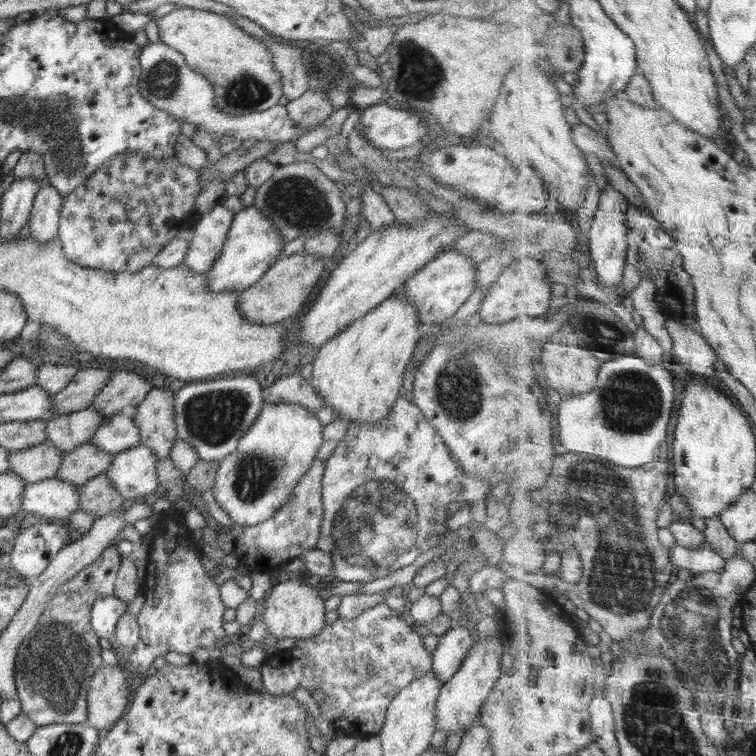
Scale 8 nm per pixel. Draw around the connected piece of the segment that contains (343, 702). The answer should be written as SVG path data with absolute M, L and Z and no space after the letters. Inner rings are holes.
M385 602L363 610L356 618L339 616L334 623L325 624L315 637L299 640L291 649L271 654L260 668L263 690L273 695L292 695L296 688L305 688L309 692L312 689L322 690L325 699L319 708L323 718L337 731L356 739L378 736L392 699L413 680L433 671L432 652L424 647L420 631L422 629L412 623L406 613L390 609Z

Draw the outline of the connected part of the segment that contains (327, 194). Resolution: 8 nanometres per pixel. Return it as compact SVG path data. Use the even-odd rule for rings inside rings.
M296 161L279 165L272 178L266 180L256 190L253 205L271 220L288 242L296 238L312 238L321 232L332 229L341 240L345 222L345 205L342 201L342 188L330 180L313 162Z

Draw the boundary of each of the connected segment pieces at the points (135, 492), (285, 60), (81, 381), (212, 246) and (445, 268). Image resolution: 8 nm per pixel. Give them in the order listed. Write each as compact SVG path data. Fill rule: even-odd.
M142 445L113 456L105 474L124 500L143 501L158 488L156 456Z
M258 40L264 42L272 55L275 70L281 76L283 96L290 101L300 98L309 89L308 75L301 59L300 48L272 40Z
M89 367L77 371L66 388L51 396L52 417L50 419L91 407L94 397L102 391L110 374L106 369Z
M220 204L203 214L192 230L193 237L182 266L194 274L207 273L219 259L233 216L229 208Z
M450 249L437 254L402 284L400 289L415 306L422 328L432 323L444 323L456 313L478 287L476 269L471 258Z

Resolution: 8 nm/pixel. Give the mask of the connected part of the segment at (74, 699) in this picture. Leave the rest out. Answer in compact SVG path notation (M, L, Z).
M110 545L108 548L104 549L104 552L86 568L81 569L81 571L74 577L72 577L68 582L64 583L58 590L58 592L52 597L49 605L41 612L40 618L38 619L38 624L32 629L32 632L28 634L25 638L25 642L19 647L19 653L16 655L16 667L15 667L15 683L17 688L16 698L20 701L21 710L24 711L34 724L39 726L46 726L49 724L86 724L87 722L87 692L91 687L89 682L92 680L92 675L94 672L98 672L102 668L104 661L102 660L100 649L100 644L98 643L99 636L93 634L93 630L90 624L91 621L91 608L92 603L96 600L97 596L110 596L113 594L115 589L115 580L117 577L117 570L121 565L121 559L125 553L125 548L116 545Z

